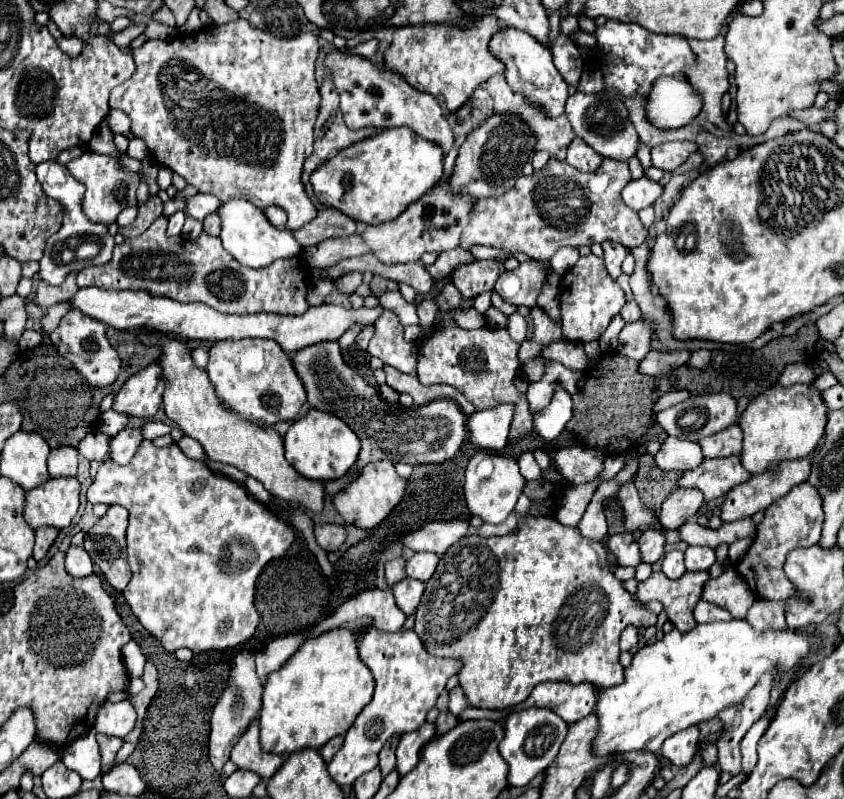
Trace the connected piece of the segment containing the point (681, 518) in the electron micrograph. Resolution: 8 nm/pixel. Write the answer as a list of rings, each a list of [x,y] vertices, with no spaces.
[[[676,488],[668,494],[668,498],[662,502],[662,510],[658,518],[662,520],[662,526],[666,530],[676,530],[690,518],[694,518],[704,504],[704,496],[700,490],[682,490]]]

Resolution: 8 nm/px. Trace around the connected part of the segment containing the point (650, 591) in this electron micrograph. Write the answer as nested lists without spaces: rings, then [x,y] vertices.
[[[652,572],[648,580],[638,582],[636,594],[640,602],[658,600],[664,606],[668,620],[678,630],[686,632],[698,624],[692,616],[692,610],[702,598],[702,590],[708,578],[710,578],[708,572],[700,572],[700,574],[686,572],[682,578],[670,580],[662,572]]]

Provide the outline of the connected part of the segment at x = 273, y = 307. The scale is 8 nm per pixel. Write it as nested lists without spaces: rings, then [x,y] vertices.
[[[160,216],[150,230],[146,230],[146,234],[140,234],[138,238],[126,238],[124,244],[114,246],[112,250],[112,258],[110,262],[102,264],[102,266],[88,266],[84,270],[78,272],[76,276],[76,284],[80,288],[88,288],[88,286],[96,286],[96,288],[118,288],[118,290],[144,290],[152,296],[164,296],[164,298],[172,298],[176,302],[202,302],[206,306],[212,306],[218,312],[226,312],[226,314],[258,314],[258,312],[270,312],[270,314],[302,314],[308,310],[308,304],[322,304],[324,298],[334,290],[334,282],[332,280],[322,280],[316,282],[310,290],[310,278],[308,278],[308,268],[302,260],[294,258],[294,262],[290,260],[278,260],[272,262],[266,268],[254,270],[248,266],[242,266],[234,256],[230,256],[224,248],[220,238],[210,236],[206,232],[202,232],[194,242],[178,236],[174,238],[174,242],[168,244],[168,234],[166,234],[166,216]]]

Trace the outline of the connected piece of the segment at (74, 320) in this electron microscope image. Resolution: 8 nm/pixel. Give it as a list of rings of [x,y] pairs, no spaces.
[[[70,310],[60,320],[58,330],[50,334],[50,340],[52,344],[56,344],[58,354],[68,358],[92,386],[110,386],[116,380],[116,374],[120,370],[120,358],[106,338],[106,326],[94,322],[92,318],[86,318],[80,310]]]

